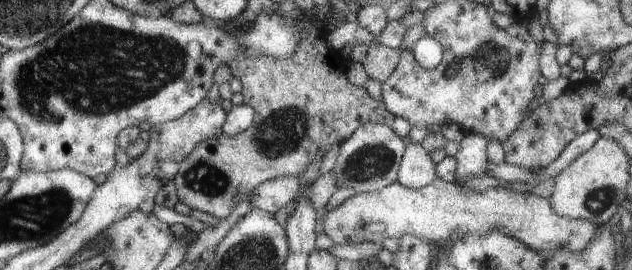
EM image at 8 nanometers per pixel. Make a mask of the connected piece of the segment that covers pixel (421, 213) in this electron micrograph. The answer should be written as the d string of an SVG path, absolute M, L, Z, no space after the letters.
M439 178L422 189L411 189L395 182L377 191L357 193L326 213L323 225L323 233L334 244L340 245L363 242L382 245L388 237L399 239L404 235L414 235L424 239L429 248L441 248L450 243L452 233L463 236L500 231L506 237L548 254L558 250L558 247L566 247L570 251L586 250L594 235L598 234L598 224L558 216L548 199L538 197L531 191L519 193L516 189L510 190L500 185L479 192L463 183L448 183Z

